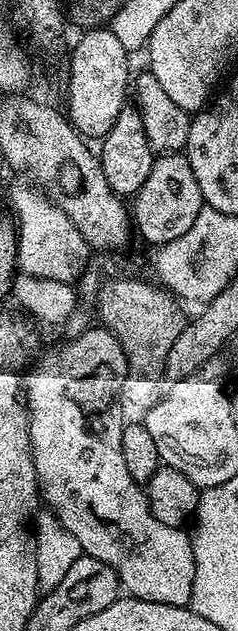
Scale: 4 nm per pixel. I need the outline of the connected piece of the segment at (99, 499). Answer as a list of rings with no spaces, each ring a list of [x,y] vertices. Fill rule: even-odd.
[[[102,325],[95,326],[89,326],[80,335],[69,338],[69,343],[57,355],[48,355],[44,360],[41,358],[22,379],[22,398],[28,408],[32,456],[34,457],[36,481],[40,484],[40,494],[43,502],[46,504],[47,510],[52,511],[66,529],[78,539],[81,552],[94,557],[98,561],[102,561],[106,565],[110,565],[110,569],[114,569],[114,573],[120,579],[121,588],[131,598],[141,599],[142,601],[154,601],[162,605],[188,607],[192,602],[192,586],[194,585],[194,569],[196,568],[194,553],[192,552],[192,540],[187,530],[171,527],[170,525],[162,525],[162,521],[158,521],[158,517],[154,517],[154,513],[150,511],[145,488],[141,484],[136,483],[134,477],[130,477],[130,472],[126,470],[126,460],[122,457],[122,433],[126,426],[126,418],[124,419],[123,413],[120,412],[120,402],[124,389],[124,381],[128,377],[128,362],[126,361],[126,353],[122,353],[120,342]]]

